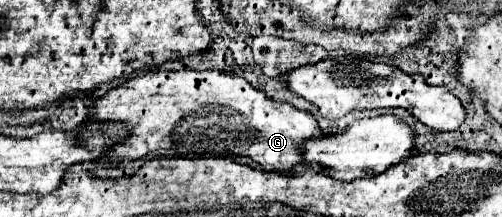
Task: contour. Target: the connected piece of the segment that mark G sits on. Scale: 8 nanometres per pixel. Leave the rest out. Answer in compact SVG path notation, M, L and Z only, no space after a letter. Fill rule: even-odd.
M217 70L141 74L93 102L87 118L87 122L119 120L123 126L129 126L129 138L117 142L117 146L101 158L103 164L115 168L145 158L153 150L173 148L183 156L251 156L269 172L293 174L293 168L303 164L301 146L307 140L325 136L311 112L297 110L285 102L273 102L245 78Z

